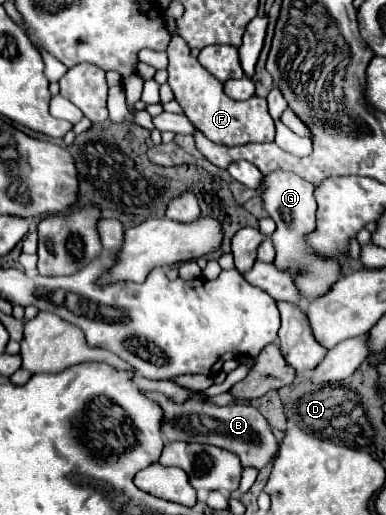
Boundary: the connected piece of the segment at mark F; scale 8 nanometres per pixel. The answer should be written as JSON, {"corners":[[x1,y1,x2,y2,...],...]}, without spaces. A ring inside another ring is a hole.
{"corners":[[173,35,171,37,171,43,167,47,167,55,169,55,169,67,167,67,167,73,169,73,169,87,175,95,175,101,183,107,187,119,205,135,209,137,211,141,217,141,221,145,243,145,243,143,265,143,265,141,273,141,275,137,275,123,267,111,267,99,263,97,257,97,253,95,251,99,247,101,233,101,229,99,225,93,223,93,223,83,217,81,207,69,201,69,201,63,189,55,189,45,185,43,183,37,179,35]]}

